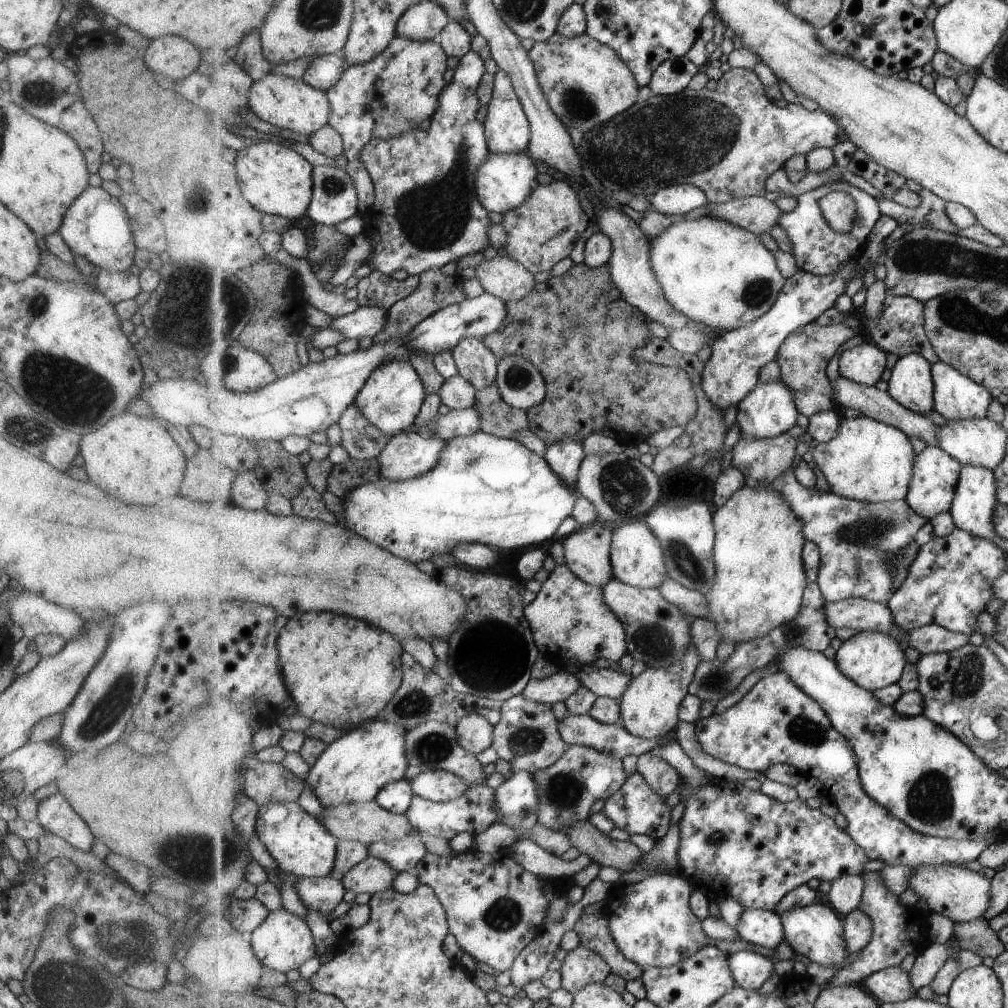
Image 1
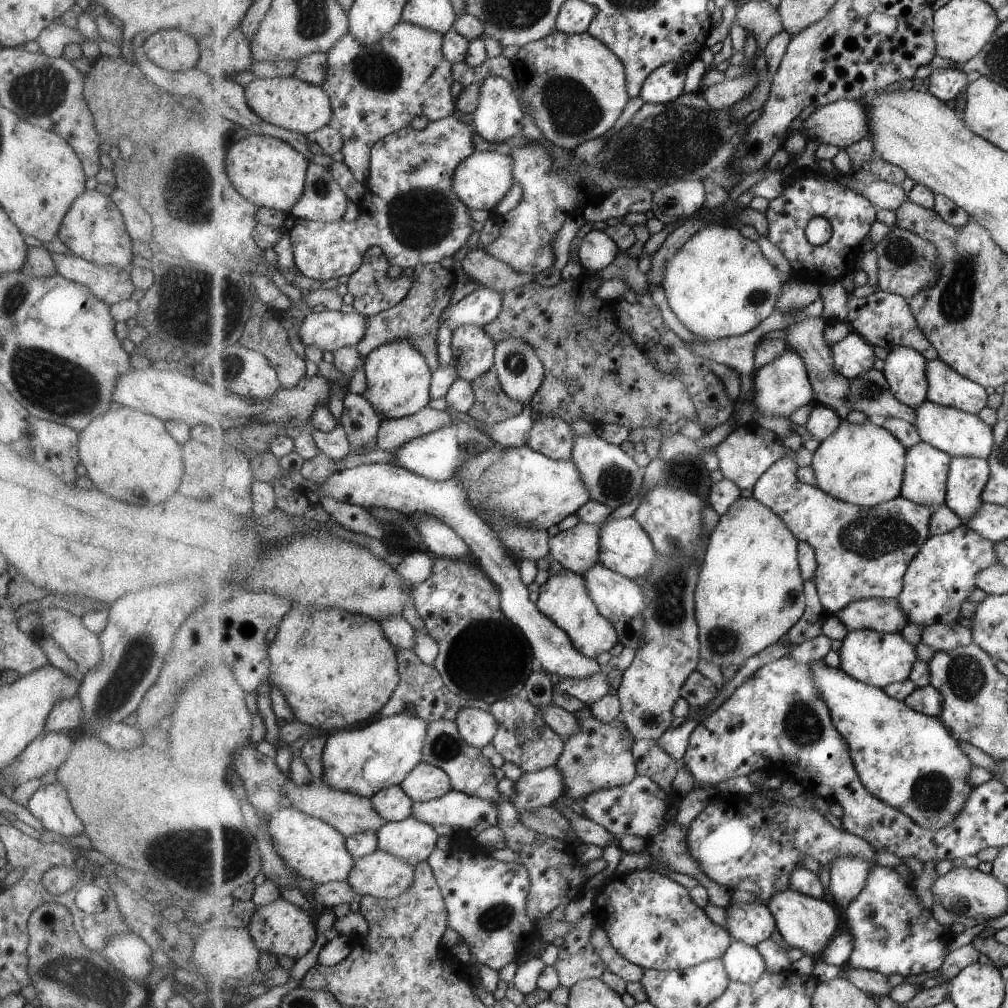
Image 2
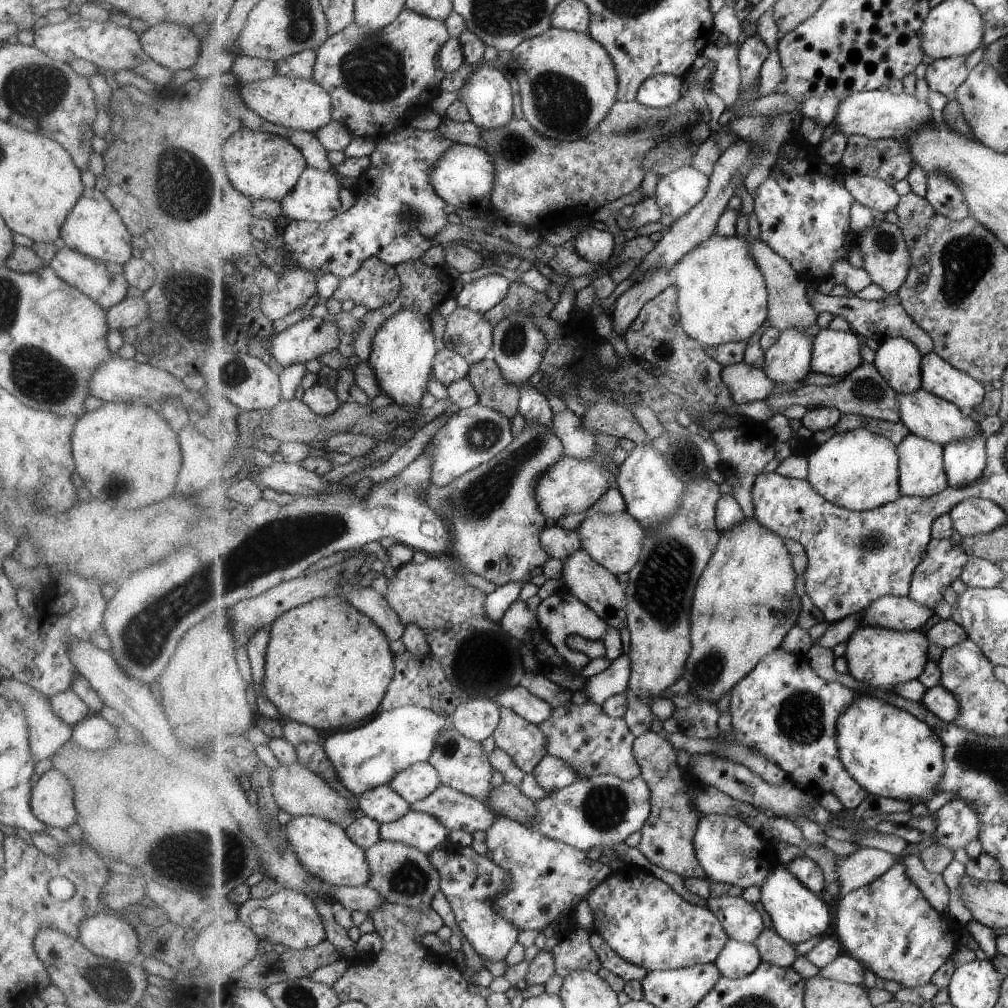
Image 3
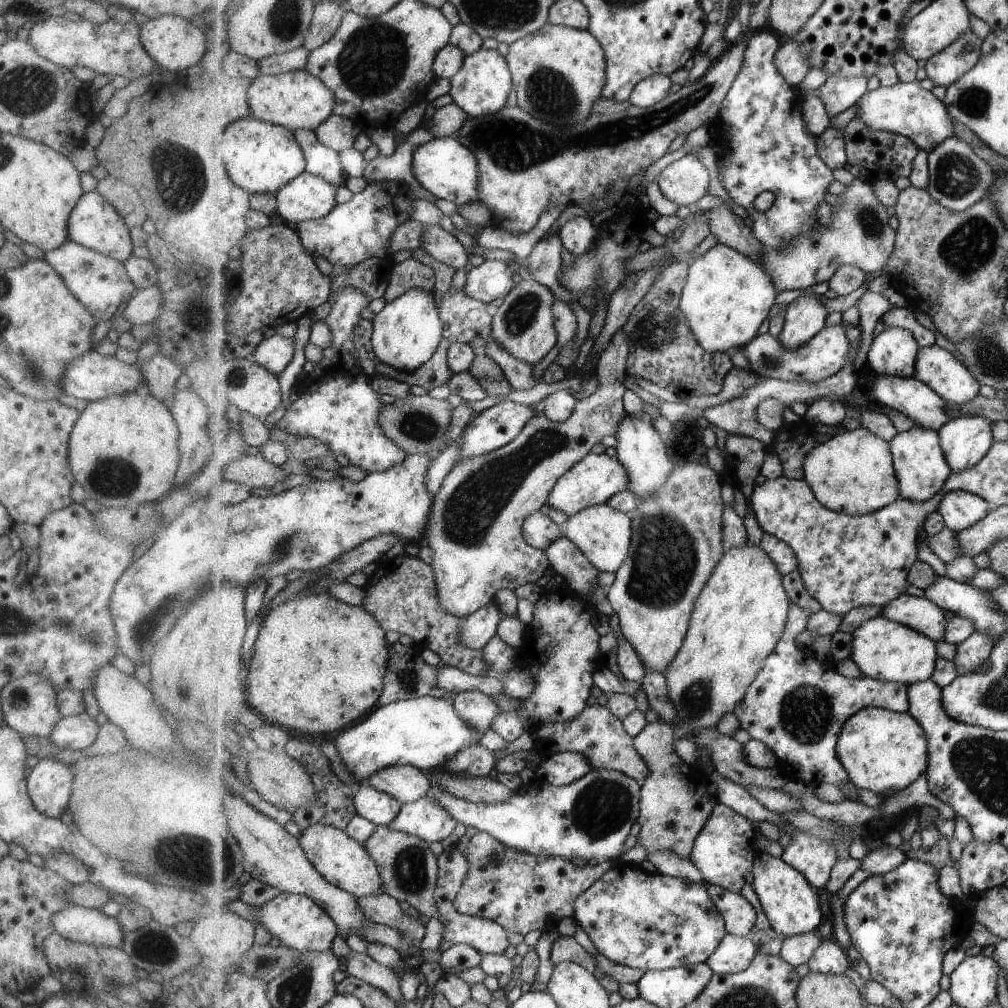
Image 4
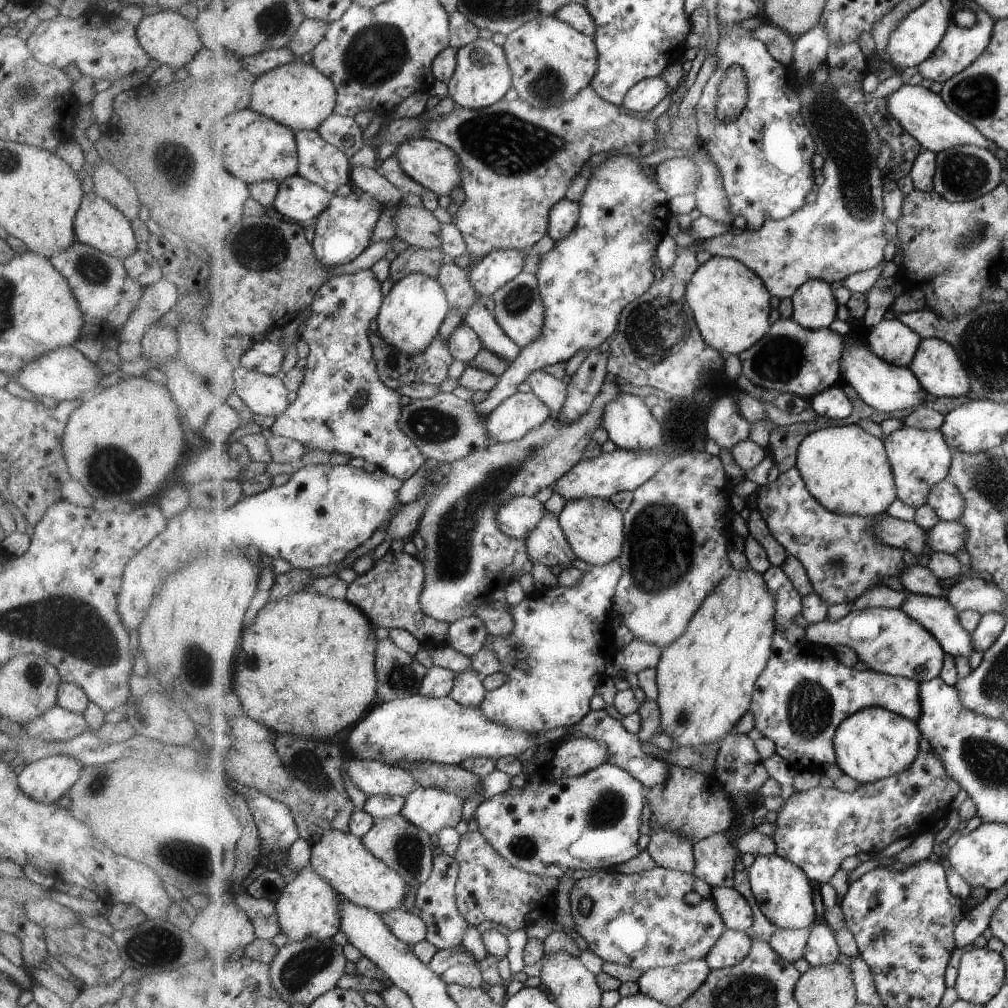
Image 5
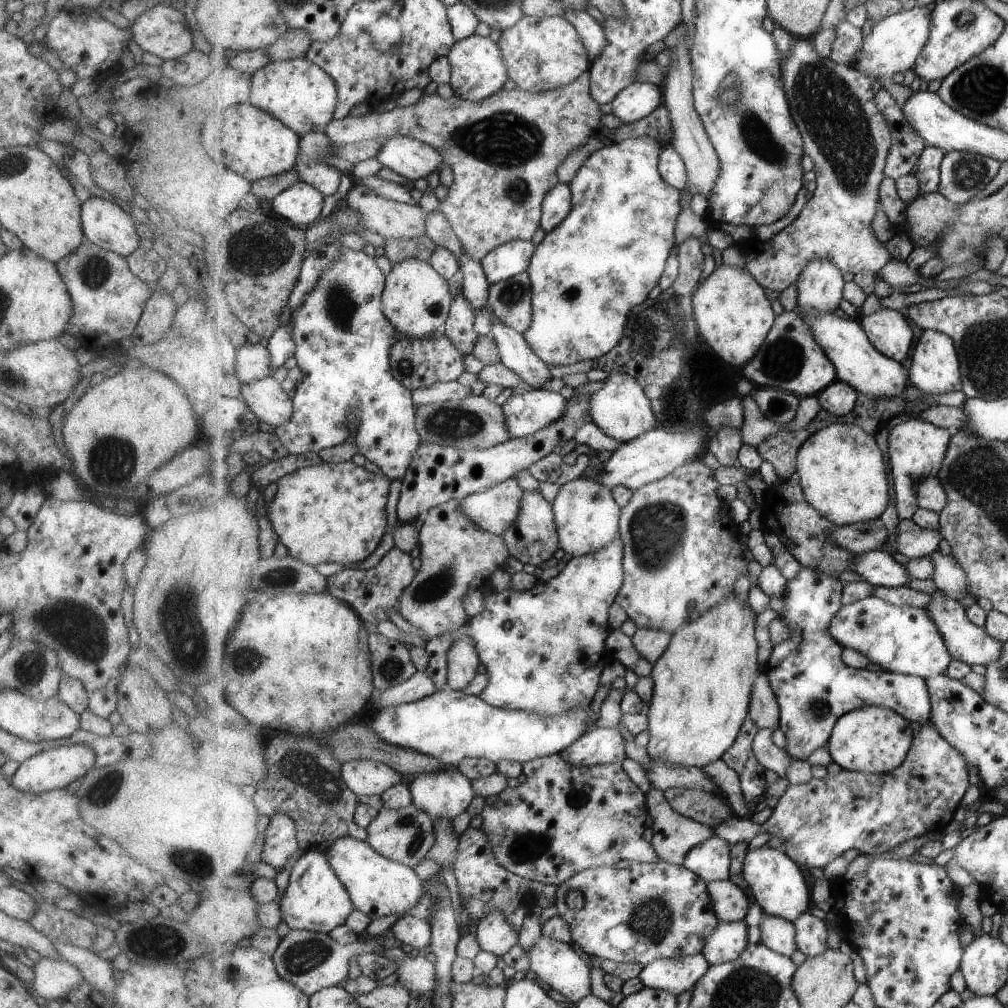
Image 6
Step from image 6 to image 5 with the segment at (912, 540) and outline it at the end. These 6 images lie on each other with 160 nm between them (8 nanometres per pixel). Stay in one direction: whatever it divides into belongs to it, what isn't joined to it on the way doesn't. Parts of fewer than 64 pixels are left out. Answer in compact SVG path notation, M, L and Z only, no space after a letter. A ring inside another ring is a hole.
M939 521L935 528L927 531L927 544L930 552L957 554L965 551L967 542L966 524L959 521Z

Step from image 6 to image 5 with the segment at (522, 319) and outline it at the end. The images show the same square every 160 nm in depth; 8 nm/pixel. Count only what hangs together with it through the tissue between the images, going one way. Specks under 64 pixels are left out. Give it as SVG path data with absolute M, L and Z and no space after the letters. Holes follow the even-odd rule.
M524 270L519 276L497 290L495 294L492 294L491 298L495 304L493 313L497 322L505 334L508 334L509 338L512 338L522 349L541 336L546 321L546 308L536 274Z

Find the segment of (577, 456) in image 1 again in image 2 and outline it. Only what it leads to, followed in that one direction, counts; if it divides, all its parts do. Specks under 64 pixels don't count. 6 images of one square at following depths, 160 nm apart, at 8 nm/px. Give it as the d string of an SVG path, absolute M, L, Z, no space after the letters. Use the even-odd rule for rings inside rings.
M541 414L533 422L527 446L551 459L572 460L575 445L573 432L565 420Z

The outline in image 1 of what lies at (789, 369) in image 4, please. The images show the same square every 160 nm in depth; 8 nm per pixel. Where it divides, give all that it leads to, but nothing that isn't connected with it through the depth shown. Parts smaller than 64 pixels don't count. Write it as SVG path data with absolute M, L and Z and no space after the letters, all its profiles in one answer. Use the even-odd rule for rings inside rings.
M866 338L862 344L843 352L839 359L839 374L868 387L876 386L885 368L886 351Z

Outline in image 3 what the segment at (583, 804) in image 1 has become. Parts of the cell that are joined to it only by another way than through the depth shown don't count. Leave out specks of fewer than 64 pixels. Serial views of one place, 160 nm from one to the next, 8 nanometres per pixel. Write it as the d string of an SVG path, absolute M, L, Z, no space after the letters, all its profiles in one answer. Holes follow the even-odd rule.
M584 702L577 705L571 703L554 708L551 716L539 726L548 738L548 754L568 762L577 771L579 779L597 775L613 775L630 781L642 774L640 762L634 753L634 742L637 736L633 734L624 718L611 718L598 704Z

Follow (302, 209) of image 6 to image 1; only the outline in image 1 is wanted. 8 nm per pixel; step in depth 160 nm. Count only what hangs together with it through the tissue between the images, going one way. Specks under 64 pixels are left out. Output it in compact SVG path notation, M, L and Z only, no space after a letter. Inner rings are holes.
M317 165L314 167L314 197L307 216L315 224L336 227L360 210L360 194L346 167Z

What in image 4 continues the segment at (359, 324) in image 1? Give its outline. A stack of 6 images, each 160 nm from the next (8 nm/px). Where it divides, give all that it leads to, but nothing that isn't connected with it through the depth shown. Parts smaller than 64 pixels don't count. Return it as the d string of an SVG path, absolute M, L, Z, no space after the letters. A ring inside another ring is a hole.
M275 334L259 344L252 360L278 376L295 358L295 348L297 342L293 337L286 338Z

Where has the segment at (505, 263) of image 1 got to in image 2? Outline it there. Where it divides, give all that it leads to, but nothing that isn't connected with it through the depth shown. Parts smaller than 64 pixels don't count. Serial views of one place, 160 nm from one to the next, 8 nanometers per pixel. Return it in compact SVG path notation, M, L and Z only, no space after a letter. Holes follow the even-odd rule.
M482 246L469 250L461 266L464 272L479 284L495 288L503 293L511 292L519 288L519 285L523 286L535 280L533 274L517 272L509 264L495 260L495 257L485 252Z

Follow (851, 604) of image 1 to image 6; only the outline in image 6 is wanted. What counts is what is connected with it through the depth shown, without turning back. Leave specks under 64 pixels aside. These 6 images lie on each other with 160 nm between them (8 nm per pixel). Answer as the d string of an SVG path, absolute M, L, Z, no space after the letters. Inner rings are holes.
M938 591L930 600L930 603L922 607L930 614L933 622L936 622L937 628L942 632L948 649L955 659L962 660L970 665L982 664L985 667L997 657L1000 657L1004 649L1004 643L993 638L984 628L971 622L967 612L968 605Z

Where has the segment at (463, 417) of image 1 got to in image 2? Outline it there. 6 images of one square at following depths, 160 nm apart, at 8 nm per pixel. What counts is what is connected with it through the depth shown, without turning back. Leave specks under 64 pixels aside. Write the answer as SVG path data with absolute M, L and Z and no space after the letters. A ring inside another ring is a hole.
M425 407L417 414L401 419L383 418L377 434L377 450L394 453L409 440L451 426L455 422L449 412Z

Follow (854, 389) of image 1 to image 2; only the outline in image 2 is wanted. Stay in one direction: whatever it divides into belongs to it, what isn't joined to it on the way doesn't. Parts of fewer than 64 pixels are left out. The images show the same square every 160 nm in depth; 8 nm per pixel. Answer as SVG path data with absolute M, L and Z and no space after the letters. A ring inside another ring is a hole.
M822 316L804 319L786 329L785 340L789 346L797 350L808 366L808 373L816 392L816 403L835 409L840 414L841 420L844 421L849 416L849 412L854 410L849 400L852 392L851 381L844 374L839 373L832 348L824 337L827 325L828 322Z

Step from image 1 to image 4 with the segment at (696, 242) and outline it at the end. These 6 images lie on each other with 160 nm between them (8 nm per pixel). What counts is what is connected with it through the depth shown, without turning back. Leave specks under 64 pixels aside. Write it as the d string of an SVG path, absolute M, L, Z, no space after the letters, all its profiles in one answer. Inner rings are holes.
M717 242L702 255L689 260L690 269L680 306L697 340L705 350L722 354L750 343L769 318L778 290L764 268L748 256Z

